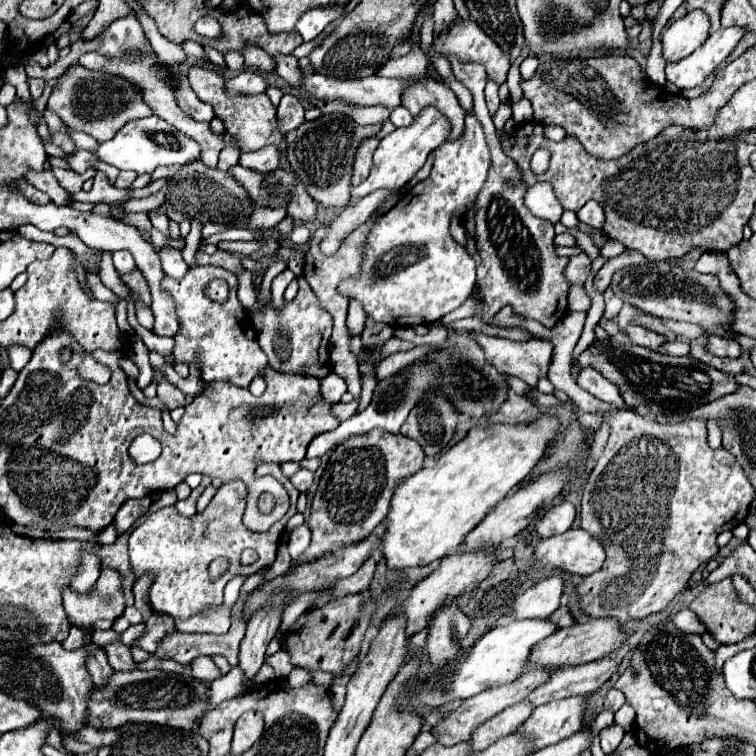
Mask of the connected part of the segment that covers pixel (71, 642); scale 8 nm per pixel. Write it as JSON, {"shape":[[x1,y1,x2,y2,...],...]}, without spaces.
{"shape":[[72,626,70,628,70,634,68,634,68,638,62,642,62,648,66,648,66,650,76,650,76,648,82,648,84,646,84,630,82,628,78,628,78,626]]}

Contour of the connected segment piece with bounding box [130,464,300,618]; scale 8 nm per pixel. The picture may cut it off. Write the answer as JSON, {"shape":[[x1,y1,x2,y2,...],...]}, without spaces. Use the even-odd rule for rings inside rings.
{"shape":[[260,464,256,470,256,476,274,476,290,494,290,510,270,526,266,532,252,532,242,524,244,516,244,502,246,502,246,484,240,480,222,484,212,498,212,502,206,506,204,512,194,514,192,518,184,518,178,514,174,506,166,506,154,514,150,514,132,534,130,534,130,562,132,570,140,578,144,572,154,572,156,580,150,590,152,608,154,612,168,614,172,618,190,618,210,606,222,604,222,592,224,586,236,578,236,576,250,576,258,572,262,566,274,562,276,548,280,534,288,522,290,516,296,514,296,500,298,490,294,490,292,482,282,474,278,464],[252,548,258,552,258,560,252,566,240,566,240,552],[216,558,228,560,228,570,218,576,216,580,210,578,208,566]]}

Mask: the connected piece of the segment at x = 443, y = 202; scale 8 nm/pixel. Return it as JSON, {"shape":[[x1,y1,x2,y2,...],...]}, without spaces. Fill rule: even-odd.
{"shape":[[468,114,464,134,458,140,444,142,442,146,438,146,434,150,432,174,426,180,418,182,414,188,410,188,410,192,406,196,402,196,390,212,382,214,374,222,374,226,370,228,370,234,366,238,360,274,340,282,338,294,358,300,362,304,364,312,374,322,382,322,392,328,432,324,432,322,440,320,444,314,456,310,474,290,476,264,470,258,470,254,452,240,450,218,454,214,466,214,474,206,476,196,488,176,488,168,490,168,490,152,488,152,486,140,484,140,482,126,474,114]]}

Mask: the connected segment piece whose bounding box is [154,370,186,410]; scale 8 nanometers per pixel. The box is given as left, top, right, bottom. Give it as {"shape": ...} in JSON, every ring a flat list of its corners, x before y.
{"shape":[[154,370,154,380,158,382,158,398,160,398,160,402,162,402,168,410,174,410,174,408,186,404,184,394,182,394,174,384,170,384,160,370]]}

